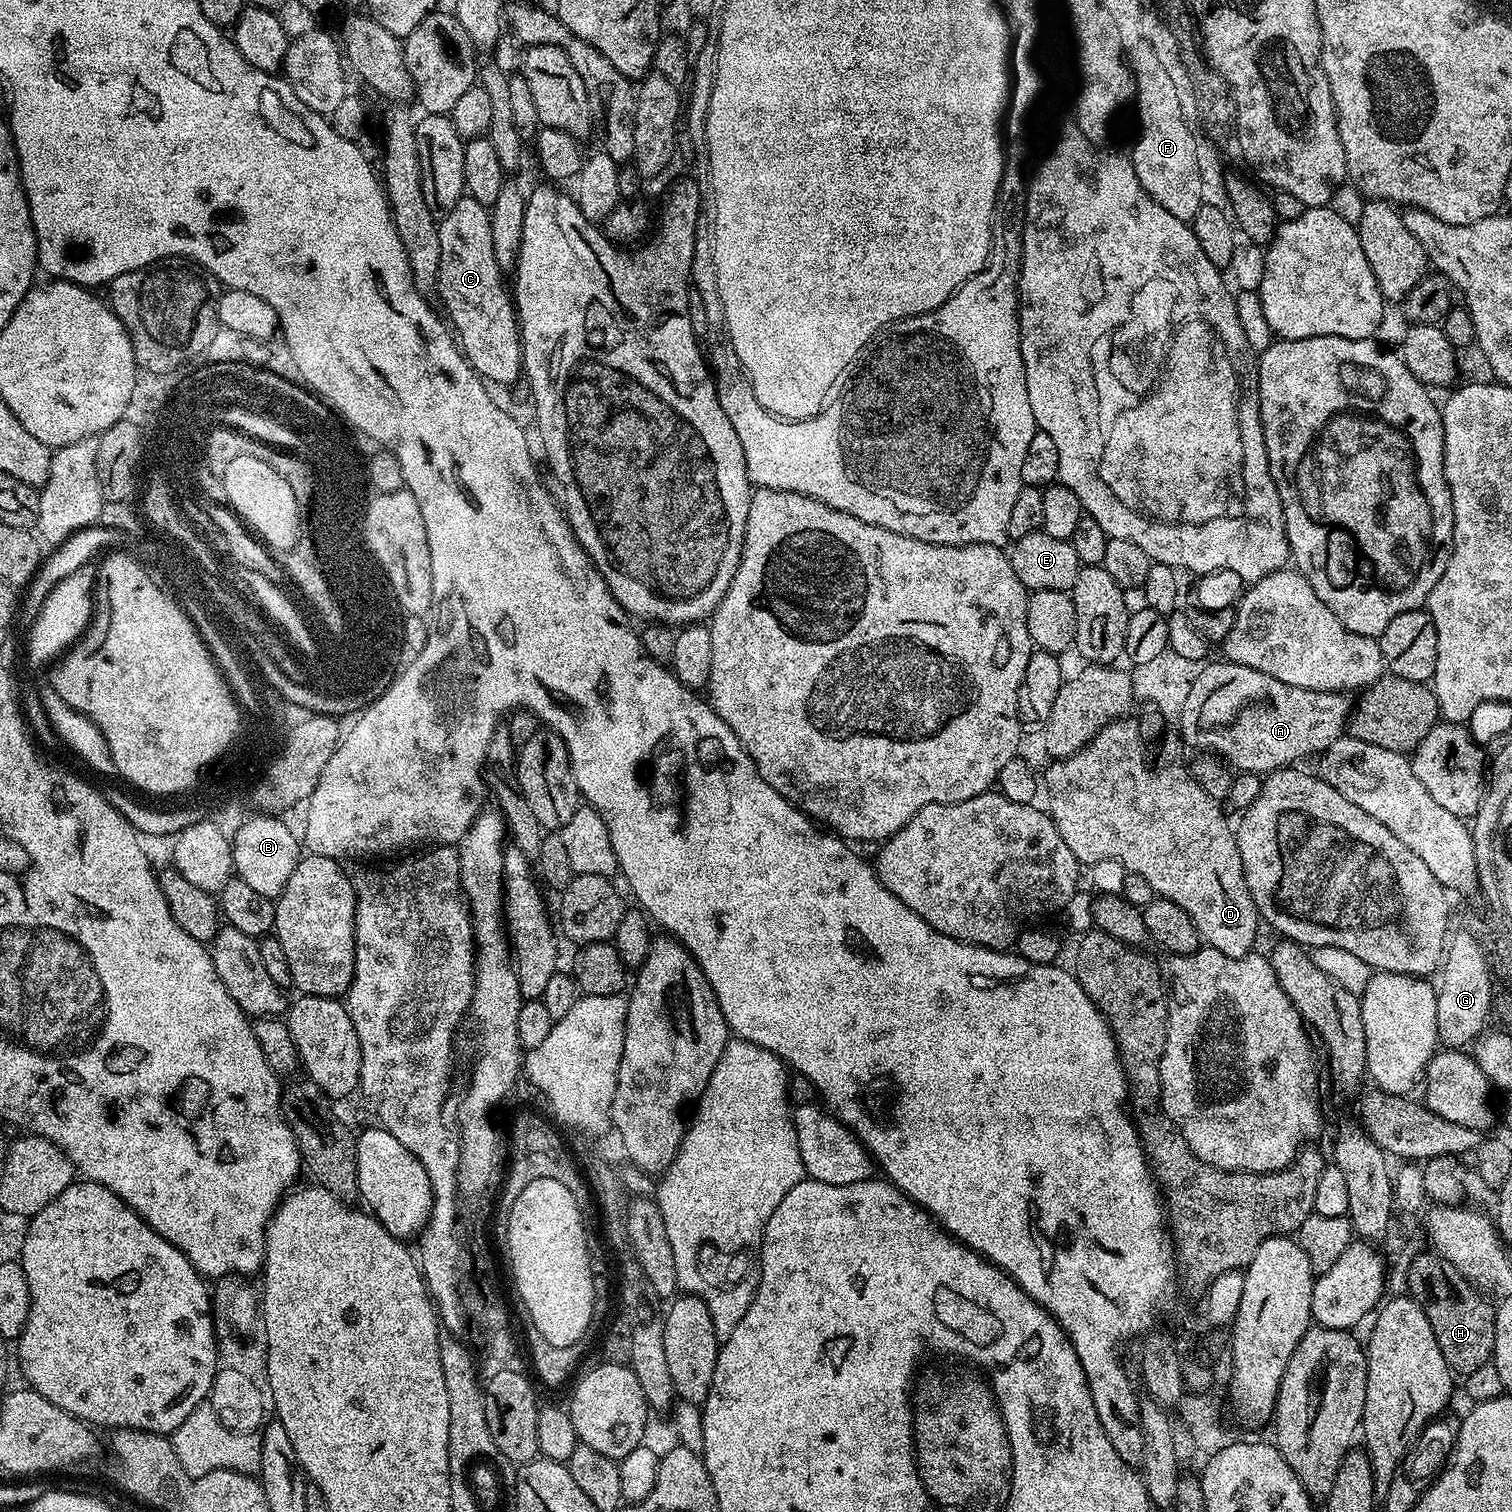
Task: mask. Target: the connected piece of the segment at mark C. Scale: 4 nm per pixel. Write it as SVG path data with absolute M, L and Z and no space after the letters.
M465 194L458 202L454 202L454 210L445 214L439 221L438 227L442 262L436 285L438 293L440 292L440 300L444 303L443 311L458 337L463 354L480 377L494 383L512 386L516 379L521 379L524 350L520 346L520 326L516 305L510 295L509 285L508 288L504 285L505 273L498 266L498 258L494 258L494 238L490 234L489 209L482 202Z

